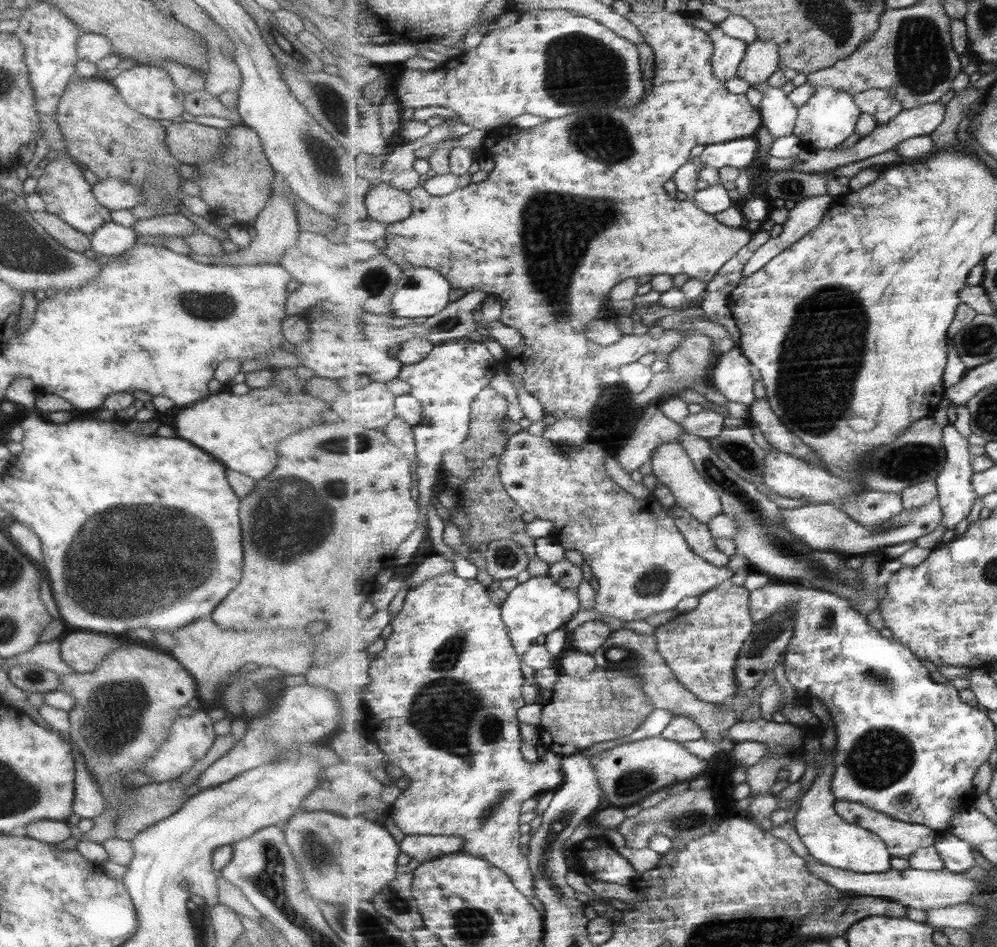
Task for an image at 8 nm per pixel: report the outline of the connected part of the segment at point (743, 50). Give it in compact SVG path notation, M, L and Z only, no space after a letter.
M716 26L709 32L715 44L713 63L718 80L728 82L739 77L741 64L749 51L745 40L730 36L721 26Z

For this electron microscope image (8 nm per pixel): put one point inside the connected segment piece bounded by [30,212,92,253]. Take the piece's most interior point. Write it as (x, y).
(71, 238)

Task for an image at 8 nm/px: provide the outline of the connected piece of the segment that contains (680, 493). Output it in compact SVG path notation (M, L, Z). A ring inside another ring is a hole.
M679 438L672 442L665 442L657 450L654 458L654 473L673 491L676 500L702 522L709 524L715 516L725 510L719 492L711 484L708 484L705 476L700 474L699 469L696 468L689 452L686 452Z

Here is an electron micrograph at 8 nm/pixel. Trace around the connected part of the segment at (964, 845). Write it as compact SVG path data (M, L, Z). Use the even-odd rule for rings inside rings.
M950 830L944 831L935 844L945 858L946 868L957 873L966 872L976 865L976 846Z

